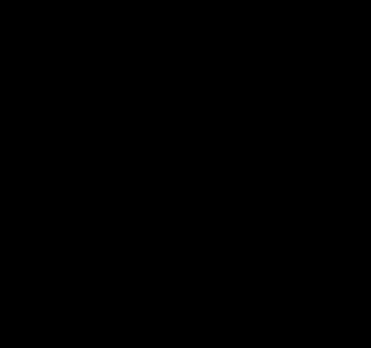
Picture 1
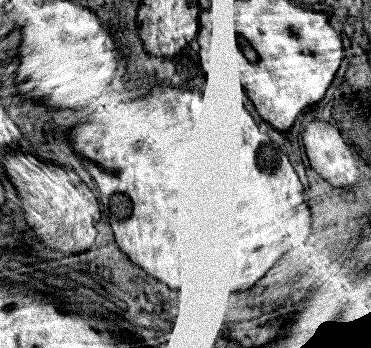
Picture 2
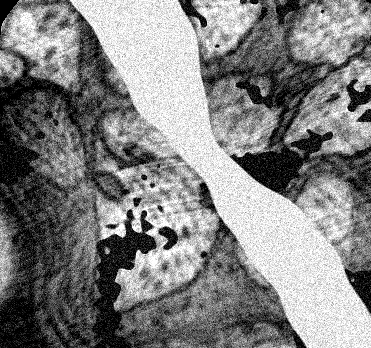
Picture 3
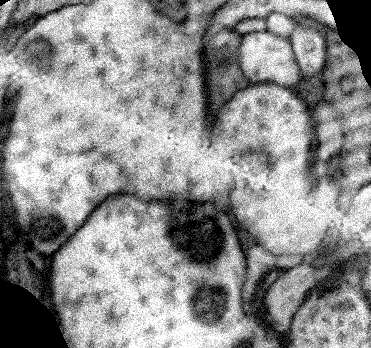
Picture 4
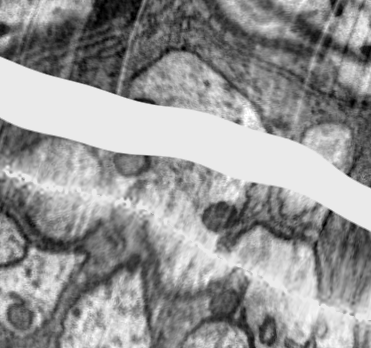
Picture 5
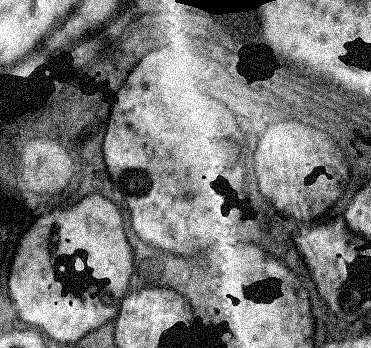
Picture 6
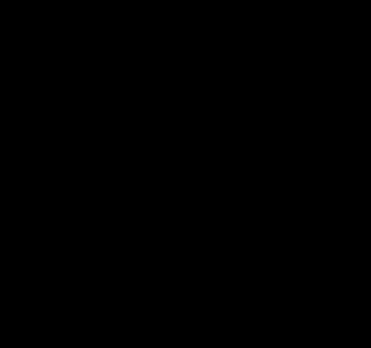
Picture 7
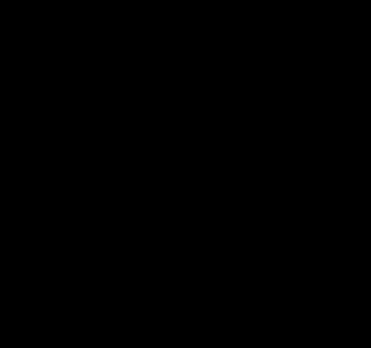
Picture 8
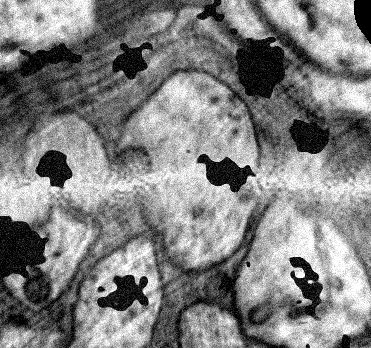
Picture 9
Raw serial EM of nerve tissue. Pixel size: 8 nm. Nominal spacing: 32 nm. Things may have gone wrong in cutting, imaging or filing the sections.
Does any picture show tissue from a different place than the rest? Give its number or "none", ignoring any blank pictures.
4

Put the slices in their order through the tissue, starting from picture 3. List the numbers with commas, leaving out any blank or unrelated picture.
3, 2, 5, 9, 6

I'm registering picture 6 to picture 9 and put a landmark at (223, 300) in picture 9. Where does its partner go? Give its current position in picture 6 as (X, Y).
(139, 284)

